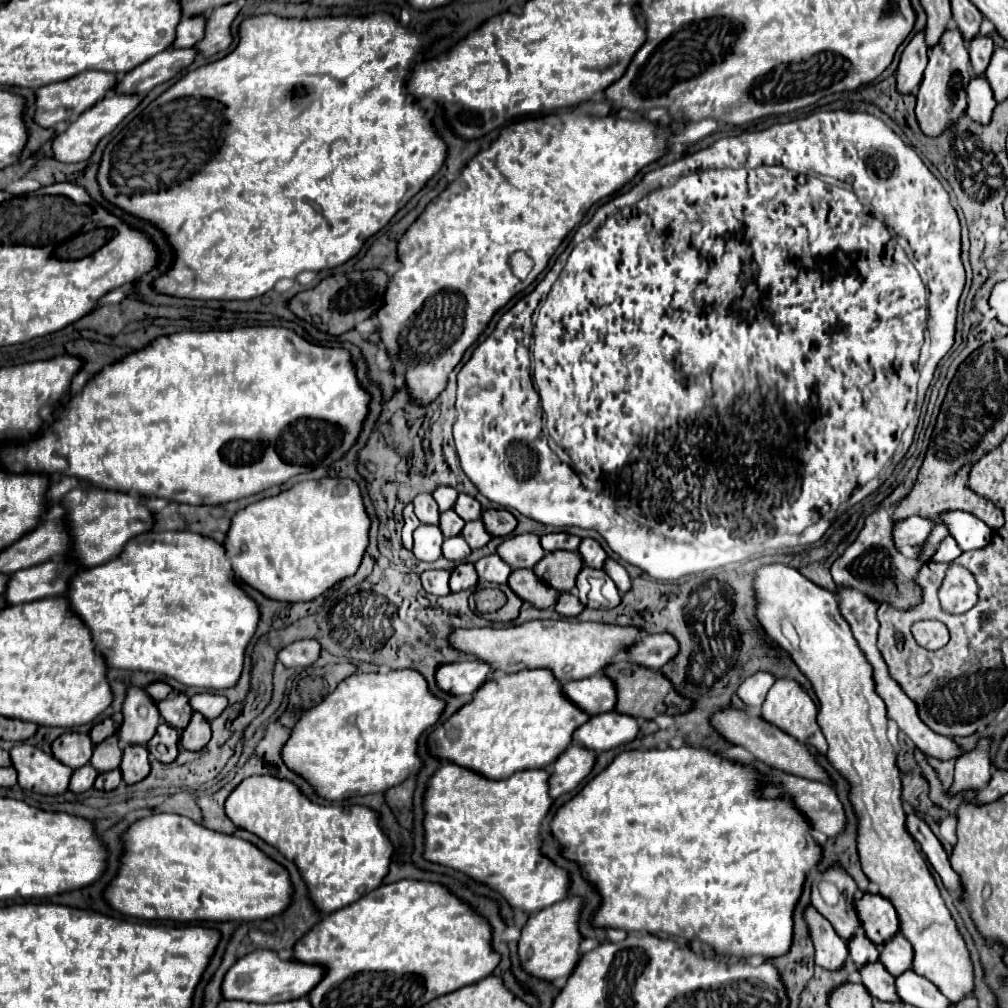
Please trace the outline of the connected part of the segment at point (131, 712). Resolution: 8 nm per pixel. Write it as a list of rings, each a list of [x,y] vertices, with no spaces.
[[[138,686],[126,688],[122,716],[124,720],[118,730],[120,746],[128,746],[128,744],[146,746],[160,724],[160,714],[156,712],[154,702],[144,692],[144,688]]]

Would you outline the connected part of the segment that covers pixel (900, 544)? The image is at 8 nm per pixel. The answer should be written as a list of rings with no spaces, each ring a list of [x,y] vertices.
[[[912,516],[906,520],[900,520],[894,524],[892,528],[892,538],[896,548],[904,548],[904,546],[918,546],[928,538],[928,532],[932,530],[932,526],[936,524],[936,518],[920,518],[920,516]]]

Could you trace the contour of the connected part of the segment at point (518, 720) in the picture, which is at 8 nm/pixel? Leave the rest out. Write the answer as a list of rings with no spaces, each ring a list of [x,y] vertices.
[[[522,670],[516,674],[500,674],[486,680],[472,696],[468,704],[464,704],[458,712],[454,712],[442,726],[436,726],[428,734],[428,752],[438,760],[448,760],[462,768],[472,768],[472,772],[480,772],[480,776],[488,776],[490,780],[508,778],[512,772],[524,768],[548,768],[560,752],[572,742],[572,734],[578,726],[588,720],[582,710],[578,710],[572,702],[568,702],[562,694],[562,684],[554,680],[548,670]]]

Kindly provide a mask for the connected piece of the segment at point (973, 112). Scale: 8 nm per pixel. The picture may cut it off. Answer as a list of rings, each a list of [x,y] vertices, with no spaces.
[[[972,76],[966,88],[966,94],[968,94],[966,114],[978,124],[988,124],[992,118],[992,108],[996,106],[996,100],[986,76]]]

